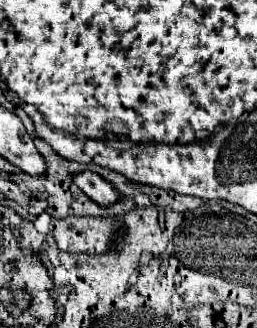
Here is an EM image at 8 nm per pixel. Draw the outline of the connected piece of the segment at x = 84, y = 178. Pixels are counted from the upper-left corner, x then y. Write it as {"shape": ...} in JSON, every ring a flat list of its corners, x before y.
{"shape":[[79,171,77,175,73,175,73,183,77,183,77,187,89,197,93,199,95,203,103,205,103,207,109,207,111,203,115,203,119,197,117,197,117,191,111,183,107,183,105,179,101,179,97,173,93,171]]}

